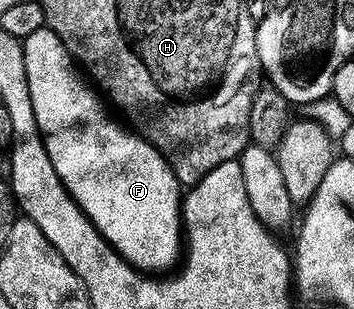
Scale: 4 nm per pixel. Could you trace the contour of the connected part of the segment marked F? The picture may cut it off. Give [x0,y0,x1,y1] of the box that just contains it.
[23,25,183,273]

